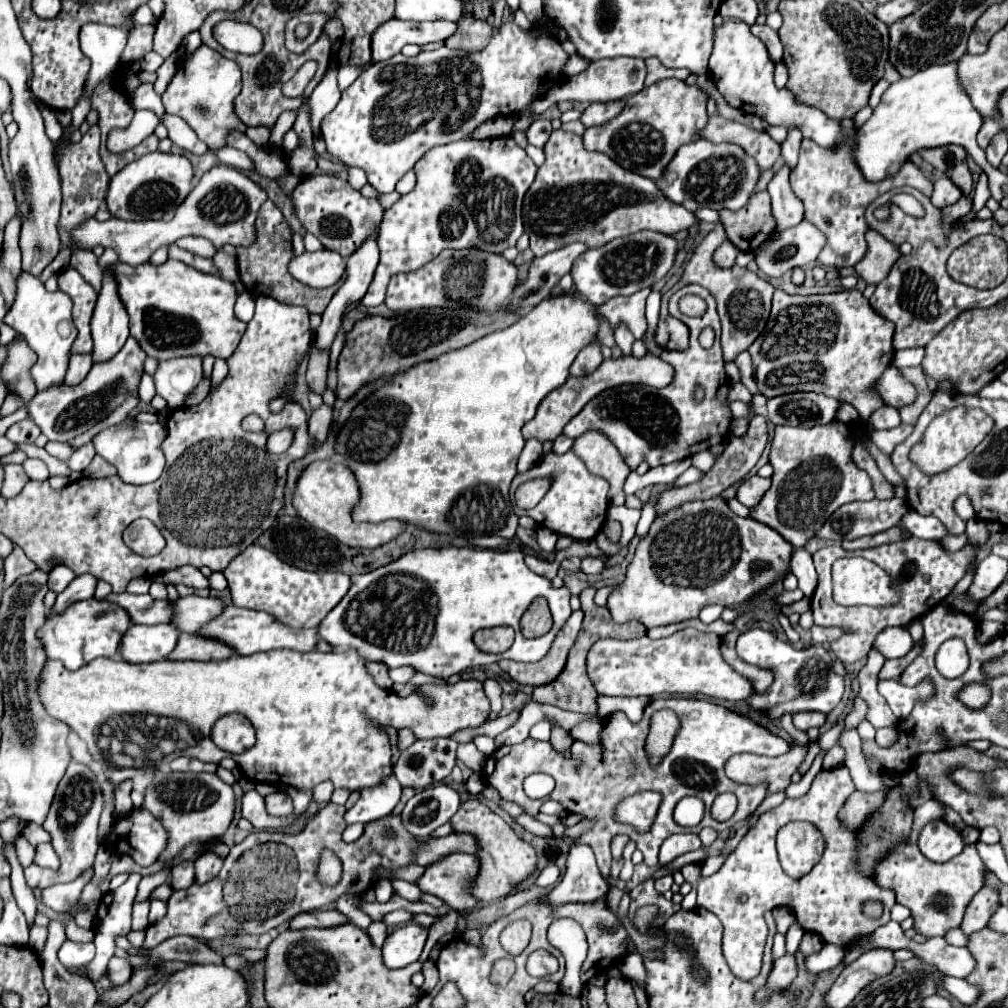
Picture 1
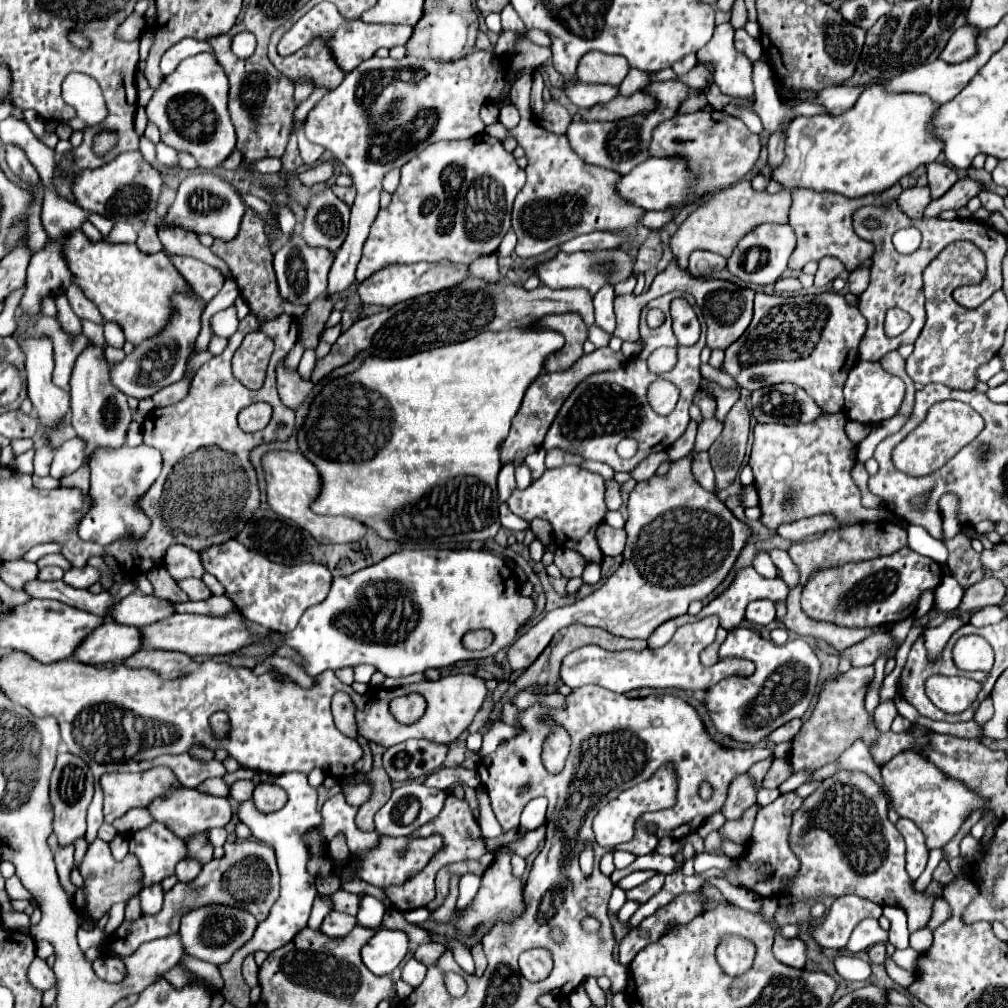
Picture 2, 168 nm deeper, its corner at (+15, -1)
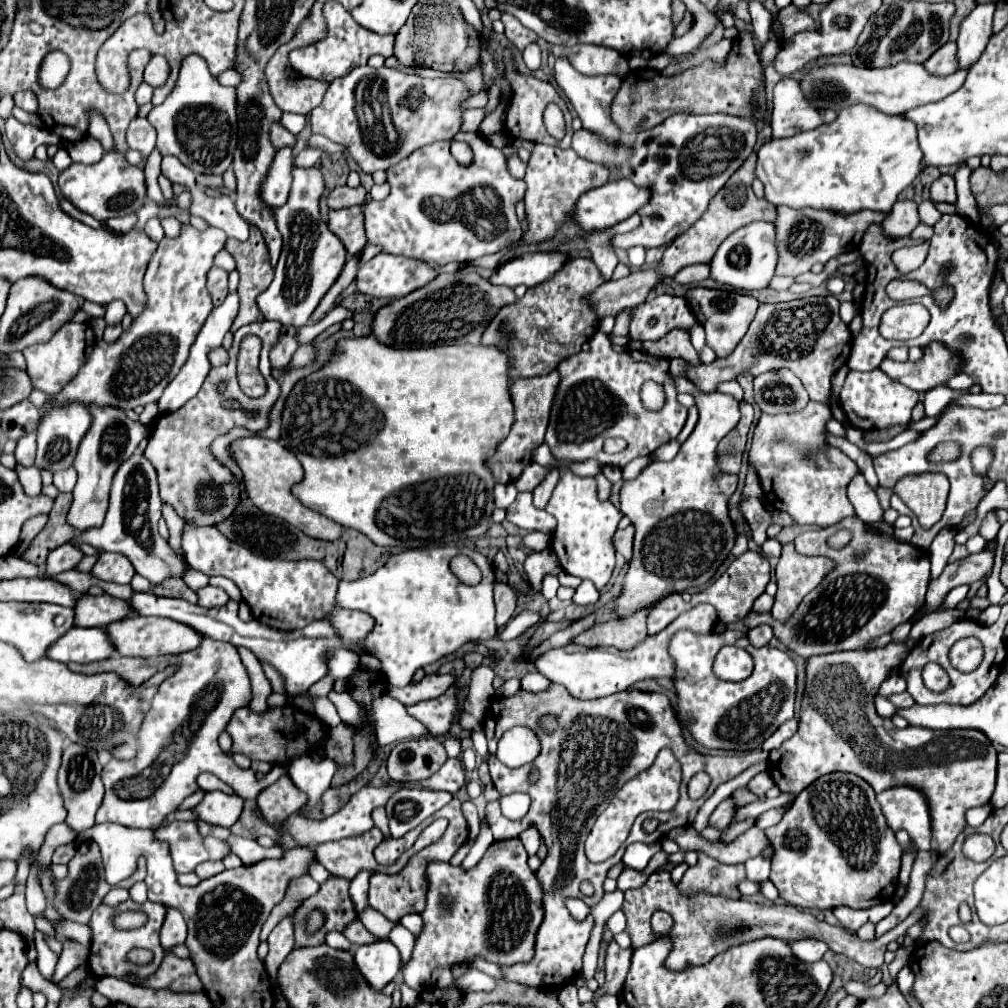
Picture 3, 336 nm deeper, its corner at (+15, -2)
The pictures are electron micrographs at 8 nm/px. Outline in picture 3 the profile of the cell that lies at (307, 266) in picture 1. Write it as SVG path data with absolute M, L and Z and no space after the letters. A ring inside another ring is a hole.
M314 167L294 169L292 173L294 181L288 203L280 209L274 209L278 231L284 237L282 255L276 265L274 281L258 297L258 307L266 319L280 321L282 325L302 327L308 323L320 299L338 279L346 261L346 249L340 245L338 237L332 237L332 233L328 233L328 227L324 225L324 219L318 211L318 199L324 191L322 173Z

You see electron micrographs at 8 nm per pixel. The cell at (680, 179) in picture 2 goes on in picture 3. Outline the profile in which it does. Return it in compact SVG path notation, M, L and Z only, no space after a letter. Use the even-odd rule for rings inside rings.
M620 177L620 179L614 179L614 181L608 181L606 185L602 187L596 187L588 193L584 193L580 197L580 203L576 203L576 209L574 209L574 221L592 231L592 229L604 229L604 227L612 227L624 219L628 219L630 215L634 215L638 209L642 209L652 197L652 191L648 191L646 187L638 187L636 183L628 181L626 177Z

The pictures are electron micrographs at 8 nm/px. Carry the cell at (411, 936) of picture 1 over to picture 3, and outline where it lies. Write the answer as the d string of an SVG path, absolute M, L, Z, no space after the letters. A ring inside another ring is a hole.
M384 939L360 945L354 951L354 961L362 975L366 977L366 981L370 981L370 985L376 991L382 991L400 969L400 951L392 941Z

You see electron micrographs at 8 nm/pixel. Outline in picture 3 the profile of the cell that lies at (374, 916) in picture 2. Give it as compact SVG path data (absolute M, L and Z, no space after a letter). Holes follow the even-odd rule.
M362 871L362 873L358 873L358 877L352 879L352 883L350 883L350 899L352 899L358 915L362 915L364 909L370 907L368 897L366 897L366 895L368 895L368 879L370 879L370 873L368 873L368 871Z

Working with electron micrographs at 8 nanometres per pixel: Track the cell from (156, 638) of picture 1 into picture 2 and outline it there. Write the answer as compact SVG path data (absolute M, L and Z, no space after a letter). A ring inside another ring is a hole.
M104 622L88 634L74 658L84 664L104 664L122 662L140 650L140 630L132 626L122 626L116 622Z

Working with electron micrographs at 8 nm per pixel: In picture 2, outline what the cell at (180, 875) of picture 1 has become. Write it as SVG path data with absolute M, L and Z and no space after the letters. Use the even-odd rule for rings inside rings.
M188 858L176 866L176 876L180 882L192 882L200 874L200 870L202 870L202 864L196 858Z

